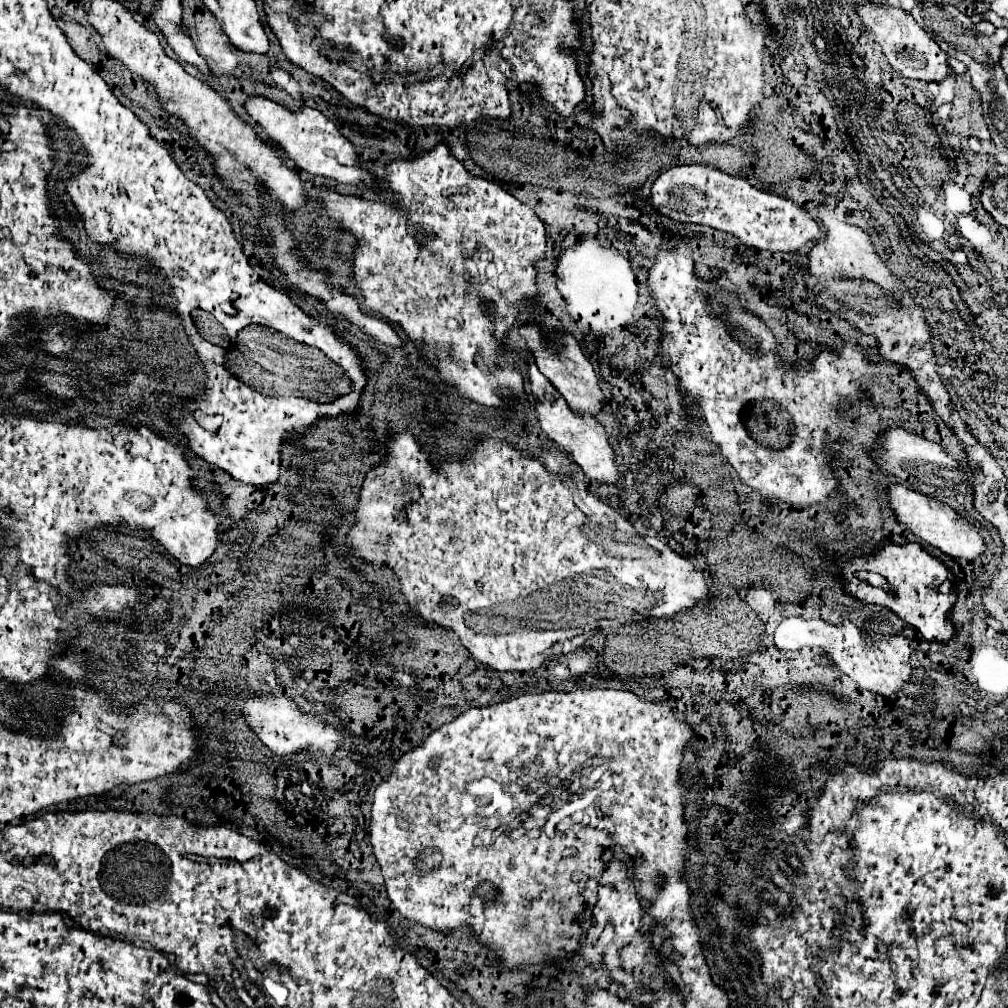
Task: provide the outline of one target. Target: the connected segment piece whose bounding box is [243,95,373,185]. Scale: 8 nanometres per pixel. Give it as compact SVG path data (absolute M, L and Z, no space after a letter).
M249 97L245 101L247 115L265 131L265 135L275 141L283 153L295 161L299 169L307 169L313 175L323 175L329 179L335 179L339 183L359 183L365 181L367 185L373 185L371 175L359 167L357 163L357 151L355 147L339 133L333 121L329 121L321 111L311 107L299 107L297 111L291 111L267 97Z

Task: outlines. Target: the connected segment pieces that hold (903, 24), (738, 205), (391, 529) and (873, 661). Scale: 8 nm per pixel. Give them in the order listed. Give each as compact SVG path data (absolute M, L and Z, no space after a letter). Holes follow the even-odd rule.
M857 3L857 13L863 19L863 27L873 33L873 39L883 47L883 53L891 67L901 73L907 79L919 79L919 81L943 81L951 75L951 67L947 65L947 55L941 51L941 47L929 39L927 31L923 31L911 13L891 7L891 5L875 5L875 3Z
M679 165L669 171L665 171L651 187L651 203L653 209L683 223L699 223L699 225L711 225L715 229L727 231L735 237L739 237L745 245L755 249L767 249L767 251L797 251L803 245L817 241L823 235L821 225L811 217L811 213L799 205L797 201L767 193L761 189L755 189L745 179L731 177L719 169L709 169L709 165Z
M405 427L405 429L401 429L401 433L397 433L397 437L393 437L391 441L389 441L389 449L387 449L389 455L385 455L385 461L383 464L374 467L370 471L367 471L367 476L363 482L363 487L361 489L361 493L359 493L359 501L357 501L357 509L355 509L355 523L351 529L349 529L349 533L347 533L347 539L349 539L349 543L351 543L351 553L355 555L355 557L359 557L359 559L363 559L368 564L370 564L373 568L377 569L382 566L388 567L395 575L397 575L397 579L399 579L399 585L401 585L401 593L407 597L407 603L409 603L409 607L415 611L415 613L419 613L425 621L433 621L433 623L437 623L437 625L441 625L441 627L445 627L445 629L451 629L453 633L457 633L457 637L463 641L463 645L469 649L469 653L473 655L473 659L477 659L479 663L483 663L483 665L489 665L491 669L495 669L495 671L533 671L533 669L537 669L537 667L541 667L547 659L553 659L553 657L559 657L559 655L569 655L569 653L573 653L575 649L579 649L591 635L593 635L593 631L595 629L599 629L601 627L601 621L605 621L605 619L609 619L609 607L617 607L617 619L619 619L619 623L625 623L625 621L629 621L629 615L631 617L637 617L637 619L645 619L645 617L649 617L651 615L651 611L653 609L657 609L657 607L663 607L661 611L663 611L663 615L661 617L675 617L677 613L681 613L681 611L691 611L691 609L695 609L697 605L701 605L701 603L707 603L709 601L709 597L711 597L711 593L709 593L709 585L707 585L707 577L705 577L705 571L703 569L699 569L699 567L695 567L693 565L693 561L689 559L689 557L685 557L685 555L681 555L681 553L677 553L677 551L673 551L669 545L665 545L663 541L659 541L659 539L655 539L655 537L643 537L643 535L639 535L635 529L633 529L633 525L631 523L627 523L623 517L621 517L621 513L617 511L617 509L613 509L613 507L609 507L603 499L599 499L597 495L593 495L591 491L583 491L583 489L579 489L573 481L571 481L571 477L559 477L557 473L551 473L551 471L547 471L545 467L543 467L543 463L539 463L537 459L533 459L533 457L525 457L517 447L513 447L513 445L509 445L507 441L503 441L503 439L499 439L499 441L493 441L493 439L489 439L489 437L485 437L485 439L481 439L475 447L473 447L473 451L467 455L467 457L461 457L461 459L457 459L457 461L447 461L445 463L445 469L435 469L431 463L429 463L429 459L427 459L427 451L423 451L423 447L421 447L421 443L417 441L417 437L413 435L413 431L409 429L409 427ZM401 483L409 483L413 489L411 489L411 495L407 497L407 501L413 501L409 507L407 507L407 520L405 522L401 522L397 520L397 515L393 513L393 509L381 499L381 489L385 485L385 489L387 491L393 491L395 493L395 485L388 485L388 484L401 484ZM415 485L419 485L421 487L421 491L417 491L415 489ZM527 579L549 579L551 583L541 583L541 585L527 585Z
M789 617L775 631L775 645L801 649L801 647L821 647L829 653L829 657L839 665L839 669L849 675L855 683L863 683L863 689L875 691L885 699L895 701L897 693L911 683L911 665L909 665L909 641L905 637L893 637L887 641L867 641L861 629L853 623L843 623L841 627L833 627L821 619L803 619Z

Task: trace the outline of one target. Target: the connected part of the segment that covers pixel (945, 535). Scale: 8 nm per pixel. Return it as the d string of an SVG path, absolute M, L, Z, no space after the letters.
M891 485L889 503L891 503L891 509L895 511L897 519L903 525L907 525L915 535L919 535L929 545L939 547L943 553L947 553L951 557L963 557L967 561L973 561L977 557L985 557L987 543L981 537L977 525L967 521L963 515L959 515L951 505L941 503L939 499L927 497L919 491L911 491L905 485Z

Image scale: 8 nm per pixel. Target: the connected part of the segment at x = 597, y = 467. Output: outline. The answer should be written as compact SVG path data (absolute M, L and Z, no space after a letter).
M529 359L529 377L531 377L531 385L533 385L533 395L539 399L537 415L539 415L543 431L557 445L565 447L573 455L575 463L585 471L585 475L589 479L595 479L595 481L601 481L601 483L609 483L609 485L621 485L623 475L617 469L615 451L613 451L613 447L609 443L605 427L599 421L595 421L595 417L591 417L591 415L579 415L579 413L571 411L567 401L553 387L553 383L545 375L539 373L539 369L537 369L533 359Z

